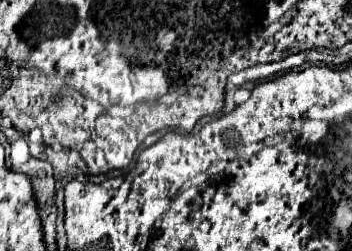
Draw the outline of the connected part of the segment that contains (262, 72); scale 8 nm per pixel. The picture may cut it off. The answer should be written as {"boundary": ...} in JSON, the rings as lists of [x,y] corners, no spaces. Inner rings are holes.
{"boundary":[[[288,55],[284,57],[282,61],[276,61],[276,63],[262,63],[262,65],[256,65],[256,67],[248,67],[240,73],[234,73],[228,77],[228,83],[240,87],[248,81],[264,81],[264,79],[270,79],[272,75],[276,73],[282,73],[282,71],[288,71],[296,67],[296,55]]]}

